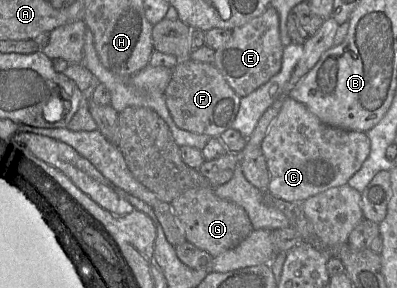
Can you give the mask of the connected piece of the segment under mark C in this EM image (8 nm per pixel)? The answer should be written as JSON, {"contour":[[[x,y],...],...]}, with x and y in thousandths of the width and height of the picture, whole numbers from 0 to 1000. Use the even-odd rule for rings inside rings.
{"contour":[[[720,337],[655,510],[680,608],[673,663],[725,701],[763,701],[826,656],[874,639],[924,552],[932,531],[932,486],[917,458],[866,451],[816,431],[768,365]]]}

